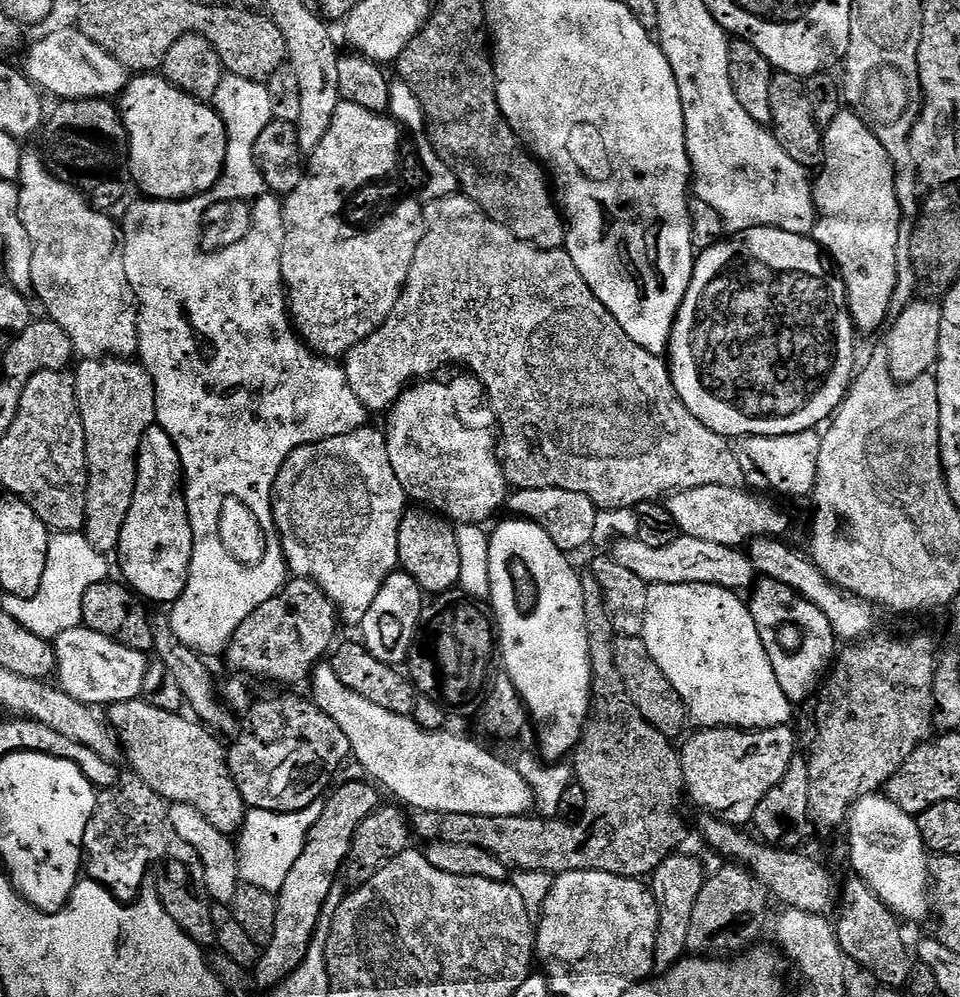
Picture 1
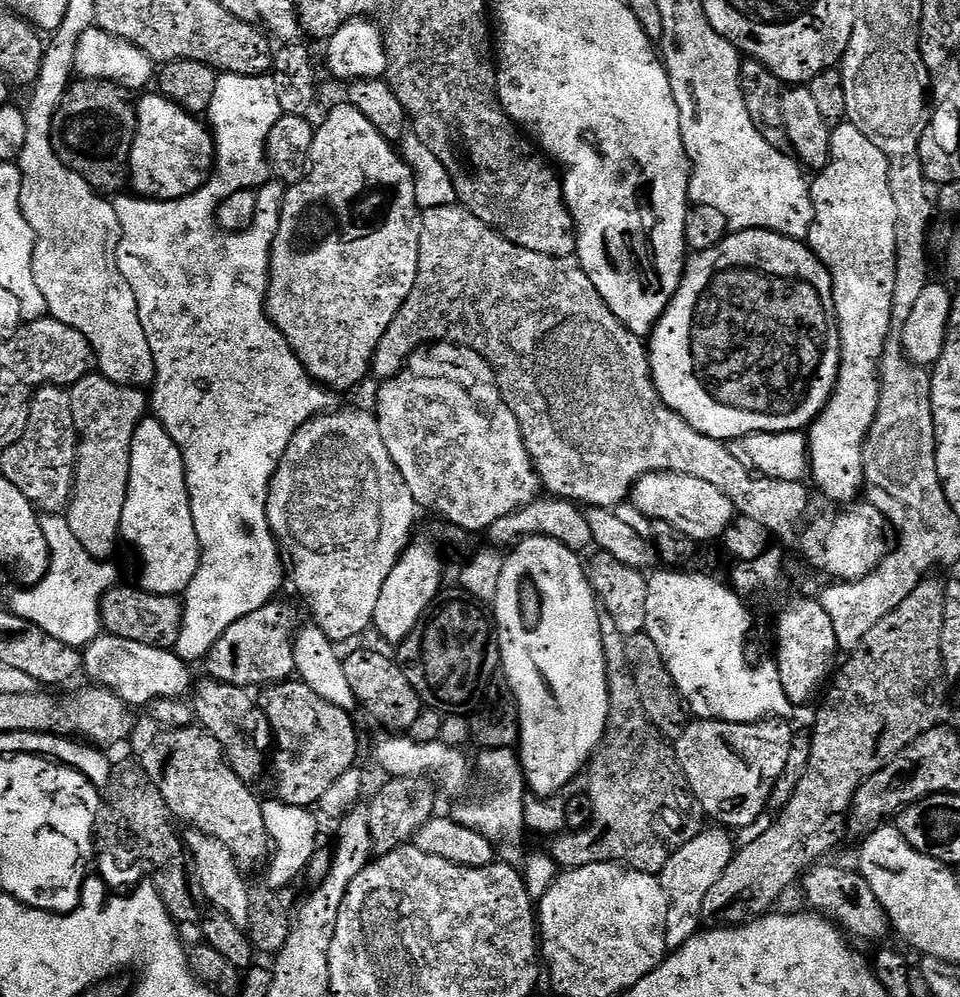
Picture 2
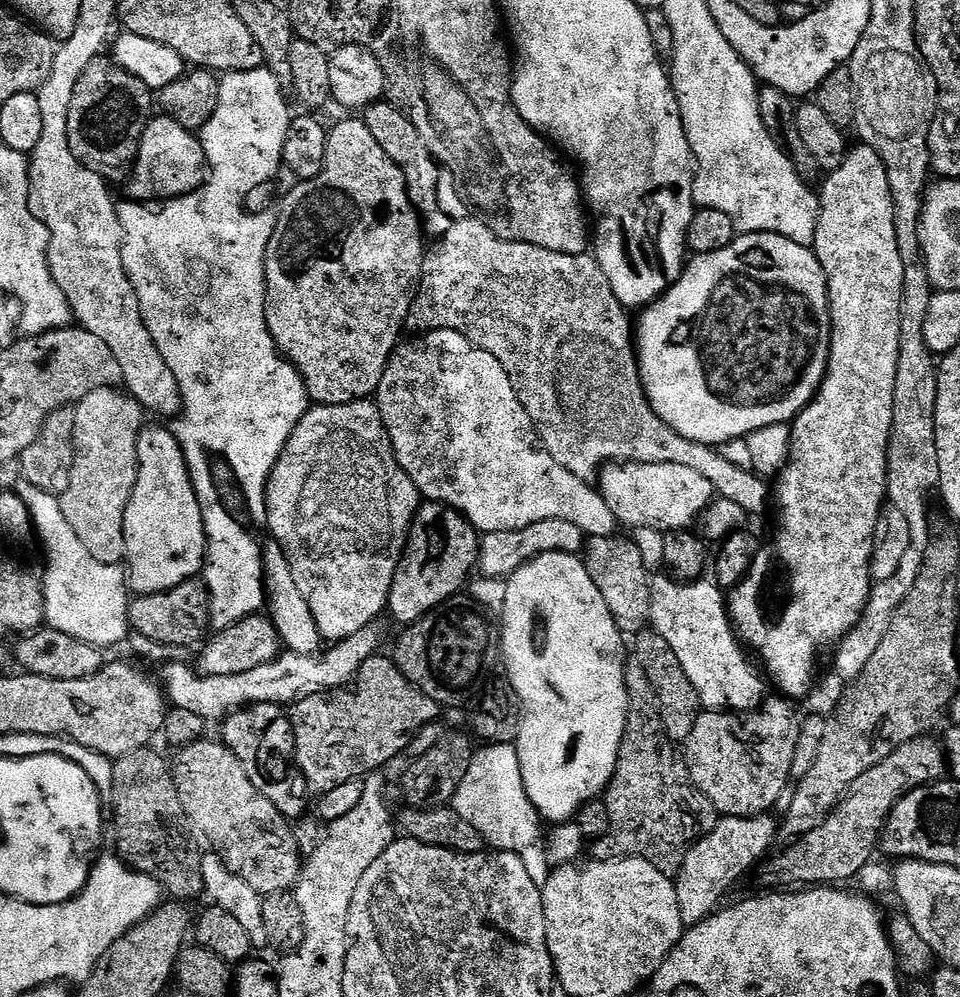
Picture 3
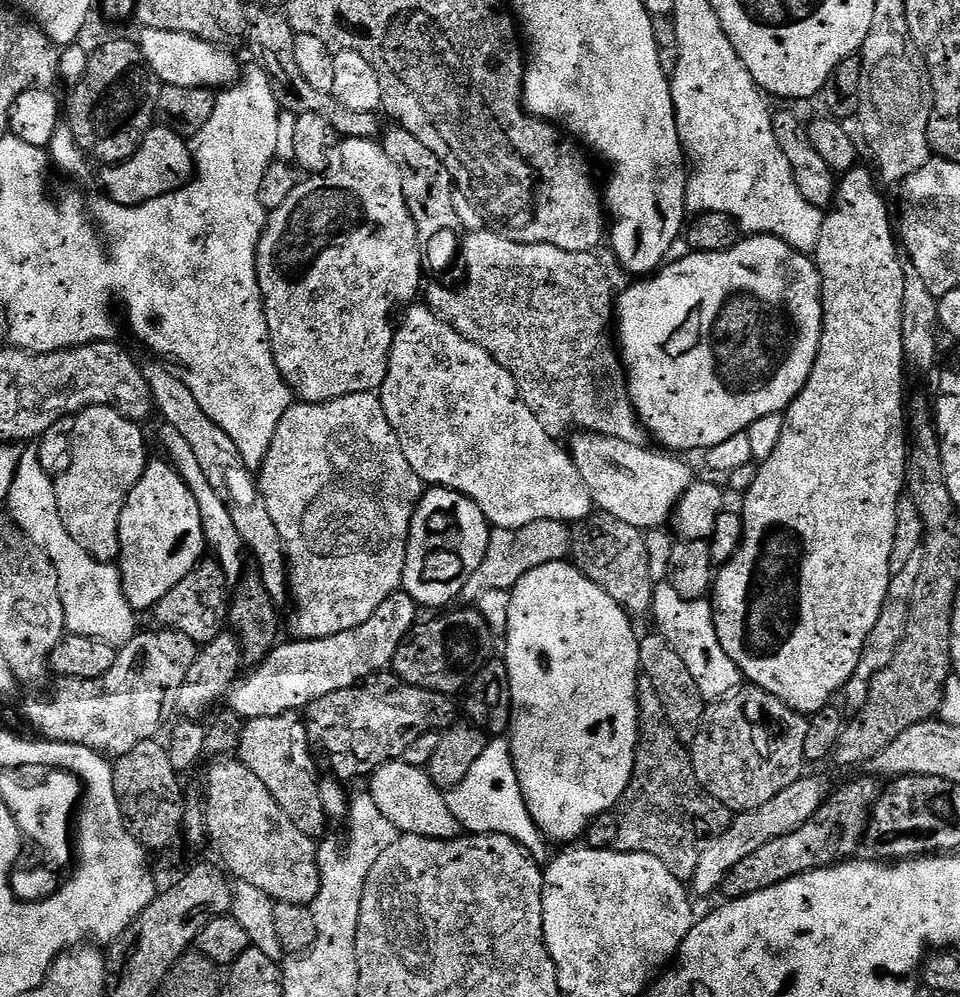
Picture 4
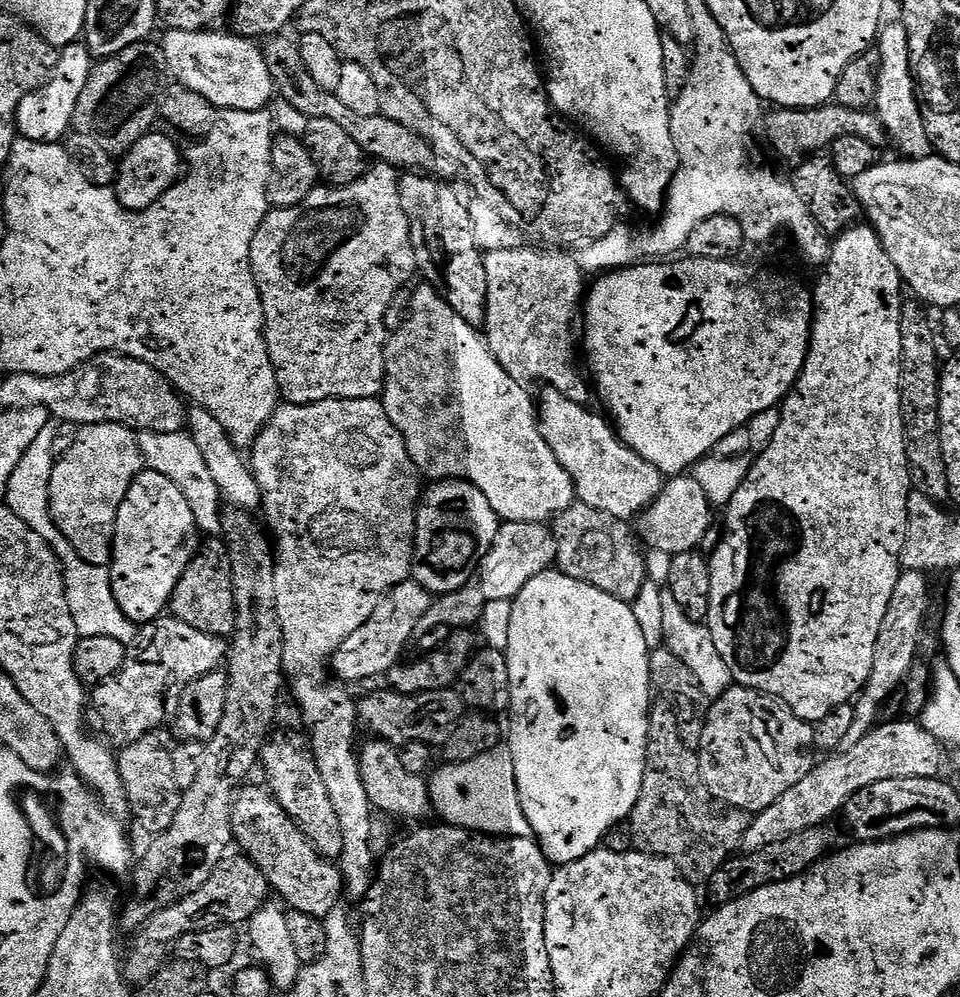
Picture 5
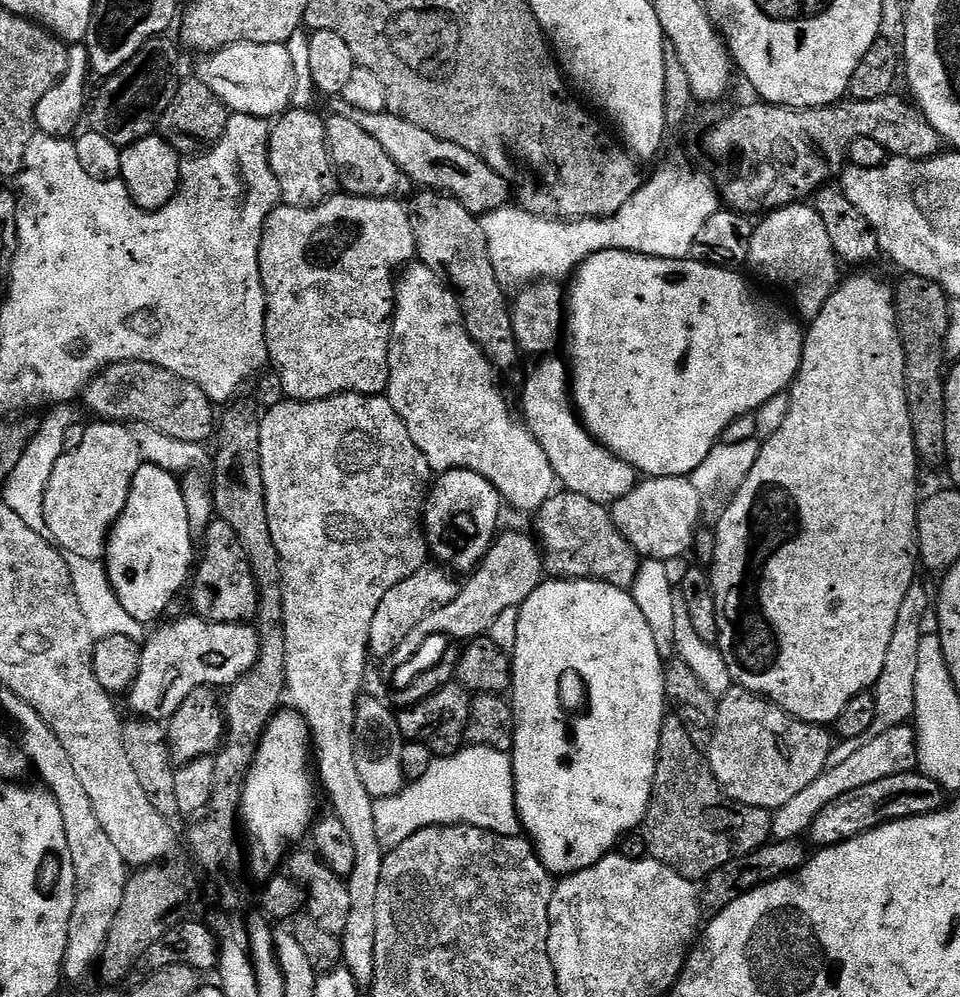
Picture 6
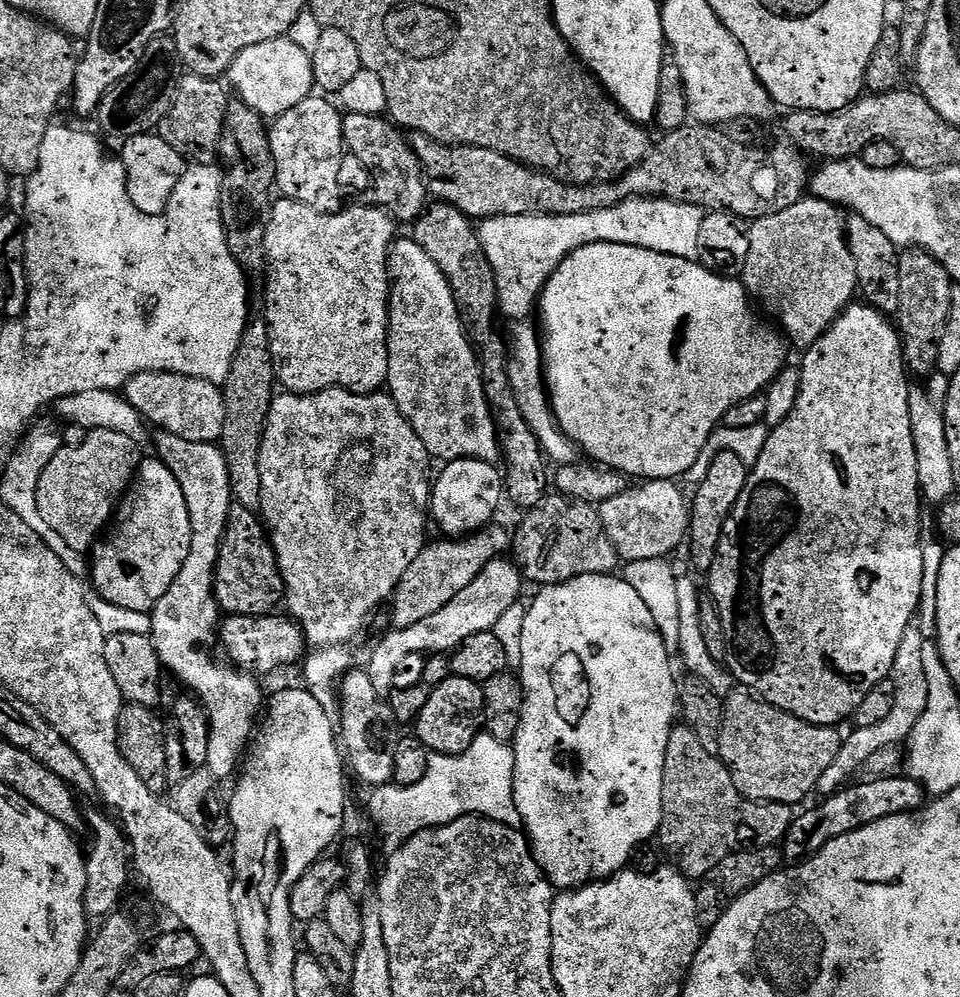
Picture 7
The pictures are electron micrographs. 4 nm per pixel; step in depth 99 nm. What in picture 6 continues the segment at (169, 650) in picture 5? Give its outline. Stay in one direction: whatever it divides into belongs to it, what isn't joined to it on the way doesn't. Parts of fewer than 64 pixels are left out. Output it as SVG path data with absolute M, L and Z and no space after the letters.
M195 614L187 615L169 624L161 623L161 628L142 644L138 674L126 696L137 717L167 722L195 688L231 686L245 676L258 658L260 633L251 623L219 624Z

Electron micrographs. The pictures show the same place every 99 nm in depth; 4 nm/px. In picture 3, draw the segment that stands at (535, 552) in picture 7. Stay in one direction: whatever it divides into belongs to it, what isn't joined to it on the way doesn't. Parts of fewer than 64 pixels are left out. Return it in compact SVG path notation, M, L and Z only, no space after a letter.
M617 534L591 537L582 553L582 559L594 586L598 586L602 598L606 598L606 606L621 633L635 634L645 631L652 618L650 614L652 580L646 567L643 566L644 556L639 546L631 539L623 540L622 536Z

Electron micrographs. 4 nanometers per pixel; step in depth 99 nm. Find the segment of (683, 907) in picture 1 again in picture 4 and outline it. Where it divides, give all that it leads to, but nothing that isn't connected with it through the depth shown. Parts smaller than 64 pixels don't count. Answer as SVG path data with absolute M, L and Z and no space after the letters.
M808 774L798 782L794 782L794 786L786 786L782 794L774 794L774 798L766 802L766 806L758 806L758 810L733 815L729 828L708 845L702 858L698 858L698 870L694 870L690 881L691 891L697 897L708 896L712 891L715 893L720 883L724 881L724 875L734 866L738 866L742 858L754 854L754 850L766 846L766 842L782 838L782 834L790 834L798 830L798 826L810 822L810 818L814 818L816 811L824 804L829 792L830 788L827 788L822 781L815 780L811 774Z

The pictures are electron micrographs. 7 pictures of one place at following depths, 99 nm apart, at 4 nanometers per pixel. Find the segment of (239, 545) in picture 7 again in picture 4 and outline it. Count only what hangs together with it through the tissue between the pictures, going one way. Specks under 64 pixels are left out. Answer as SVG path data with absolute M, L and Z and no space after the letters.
M201 559L196 569L186 574L186 578L182 578L182 582L178 582L178 586L174 586L174 590L170 590L170 594L166 594L166 598L156 604L154 615L160 623L157 625L161 629L184 634L198 646L218 638L226 631L229 623L230 592L229 589L224 589L224 583L226 577L215 559Z

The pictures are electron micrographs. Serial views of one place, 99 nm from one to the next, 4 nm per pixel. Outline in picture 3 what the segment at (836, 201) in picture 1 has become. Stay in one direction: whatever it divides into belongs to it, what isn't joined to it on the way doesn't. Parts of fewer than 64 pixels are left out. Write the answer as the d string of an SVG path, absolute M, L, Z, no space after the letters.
M860 142L857 143L857 145L857 148L856 145L849 147L846 158L842 162L842 166L838 166L838 170L827 173L825 180L828 181L825 182L824 189L819 189L818 195L820 198L820 213L818 214L816 237L811 245L815 251L816 257L818 258L818 262L822 266L822 270L828 279L828 305L830 306L830 314L832 315L832 345L830 346L830 354L828 355L828 373L825 374L824 380L820 383L820 388L817 390L815 398L810 404L806 405L806 407L800 411L800 413L796 416L796 419L791 421L790 424L792 429L792 445L790 446L788 463L785 464L784 471L780 473L774 484L774 504L777 504L777 506L780 507L780 529L777 530L776 537L773 538L772 544L766 545L765 543L763 547L759 549L756 556L752 559L748 573L745 574L744 579L737 584L735 588L731 589L730 595L726 600L730 619L734 625L734 631L737 637L739 637L739 639L743 641L749 649L752 647L753 650L756 651L762 659L764 659L764 664L768 667L768 672L772 675L773 682L785 692L781 693L788 698L793 698L792 696L804 696L811 690L812 679L816 676L816 659L819 658L820 651L822 651L823 648L830 647L829 649L831 649L833 646L839 645L840 641L844 639L845 634L847 634L847 632L849 632L849 630L852 629L857 622L859 622L860 615L864 613L864 608L868 605L868 596L872 593L872 585L874 583L872 579L872 549L874 547L874 541L878 536L878 529L882 524L882 515L880 516L880 511L883 510L884 504L886 508L886 501L888 500L888 443L890 442L892 423L894 422L894 382L896 381L896 375L898 374L898 354L900 353L900 307L902 306L902 290L904 289L904 263L902 262L902 254L898 254L898 234L894 230L894 202L892 201L892 195L890 194L890 178L886 178L886 166L882 162L882 158L878 158L876 151L874 151L868 144Z

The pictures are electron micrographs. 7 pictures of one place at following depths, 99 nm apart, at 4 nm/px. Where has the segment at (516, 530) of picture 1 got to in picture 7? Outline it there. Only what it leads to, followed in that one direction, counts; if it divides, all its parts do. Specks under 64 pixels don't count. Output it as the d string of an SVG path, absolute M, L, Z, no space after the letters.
M619 575L610 576L579 576L574 578L568 584L550 584L539 589L540 592L533 598L532 604L527 605L528 613L526 622L522 624L522 654L518 661L518 675L520 684L524 688L524 705L522 706L522 722L518 726L518 734L514 741L512 753L514 754L514 806L518 810L522 821L523 831L528 837L528 843L532 849L532 857L538 862L538 866L544 871L544 876L552 883L556 890L575 890L584 887L585 884L591 884L598 880L607 880L609 876L615 876L616 873L625 871L629 867L628 859L632 855L637 855L641 845L649 843L659 833L660 823L662 822L662 774L666 766L666 742L670 742L670 734L678 720L678 676L672 673L673 657L668 655L666 646L662 642L659 632L654 626L654 618L650 618L650 610L646 602L642 602L640 595Z

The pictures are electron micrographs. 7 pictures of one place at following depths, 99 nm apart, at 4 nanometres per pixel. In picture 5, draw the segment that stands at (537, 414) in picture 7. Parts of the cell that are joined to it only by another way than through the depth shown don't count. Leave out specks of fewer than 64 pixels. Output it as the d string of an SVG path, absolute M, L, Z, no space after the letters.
M552 399L556 400L546 401L539 409L540 433L542 438L546 438L546 446L554 450L554 458L558 458L562 470L570 474L572 484L576 488L577 501L586 506L594 506L594 510L602 510L619 520L631 521L639 517L640 513L658 498L660 489L666 483L665 477L661 476L654 465L646 462L646 458L638 455L633 448L628 448L620 439L617 429L607 419L604 421L602 417L595 416L590 410L591 407L573 400Z

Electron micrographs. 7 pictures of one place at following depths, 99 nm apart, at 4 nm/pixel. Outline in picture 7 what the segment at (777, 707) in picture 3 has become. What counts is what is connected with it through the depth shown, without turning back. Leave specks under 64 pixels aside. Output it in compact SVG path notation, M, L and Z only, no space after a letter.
M734 690L729 696L723 697L724 701L724 717L722 718L722 730L720 731L720 751L718 753L724 765L730 770L730 774L734 778L734 786L738 786L738 790L748 800L759 800L769 806L780 806L776 804L800 804L803 805L808 795L816 792L816 783L818 778L822 778L822 774L830 767L830 762L834 762L834 758L838 758L838 750L842 743L842 736L835 727L825 726L823 724L811 724L805 720L800 720L796 716L791 716L789 712L778 710L773 704L767 704L766 701L760 699L759 696L747 690Z

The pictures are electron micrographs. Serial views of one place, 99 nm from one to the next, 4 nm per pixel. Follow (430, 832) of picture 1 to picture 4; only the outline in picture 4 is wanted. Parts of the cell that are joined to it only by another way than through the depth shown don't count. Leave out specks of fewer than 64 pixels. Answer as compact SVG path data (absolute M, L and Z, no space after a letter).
M641 679L639 698L640 741L632 781L614 812L618 822L614 848L617 852L650 854L674 878L688 882L694 870L698 870L698 858L729 828L734 813L698 782L691 751L674 734L666 710L662 710L662 698L654 690L654 682Z

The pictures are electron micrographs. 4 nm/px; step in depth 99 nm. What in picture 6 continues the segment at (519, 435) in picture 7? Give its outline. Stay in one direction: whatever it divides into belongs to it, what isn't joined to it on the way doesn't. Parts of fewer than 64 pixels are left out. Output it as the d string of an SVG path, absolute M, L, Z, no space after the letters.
M431 190L417 191L417 196L410 203L412 229L416 239L416 256L424 264L429 264L433 273L439 274L460 301L460 313L464 315L464 329L470 338L482 350L482 354L493 365L499 366L503 360L516 360L522 356L521 349L516 346L512 329L512 314L509 297L504 297L505 285L498 278L494 266L490 262L490 250L486 246L486 234L482 230L477 213L466 210L453 196Z

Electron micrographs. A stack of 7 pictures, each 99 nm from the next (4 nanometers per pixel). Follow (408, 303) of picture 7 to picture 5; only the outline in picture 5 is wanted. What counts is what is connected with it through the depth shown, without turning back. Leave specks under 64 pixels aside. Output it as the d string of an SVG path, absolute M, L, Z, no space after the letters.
M424 284L412 296L412 301L408 304L408 317L404 320L404 325L400 329L393 331L388 338L388 345L384 348L386 354L386 370L384 371L384 391L382 393L382 403L386 414L394 426L402 434L406 442L406 448L410 450L412 461L420 467L421 473L425 477L429 476L429 481L439 482L441 480L467 480L468 483L478 486L494 506L497 516L504 522L534 522L543 524L551 521L553 518L565 512L570 505L577 503L576 488L572 484L570 474L562 470L558 458L554 458L554 450L546 446L546 438L542 438L540 433L540 421L538 419L538 404L532 401L532 396L527 387L510 378L506 370L496 361L490 349L488 341L483 335L480 336L477 329L462 314L454 308L448 301L447 295L439 287L431 288L430 285Z

